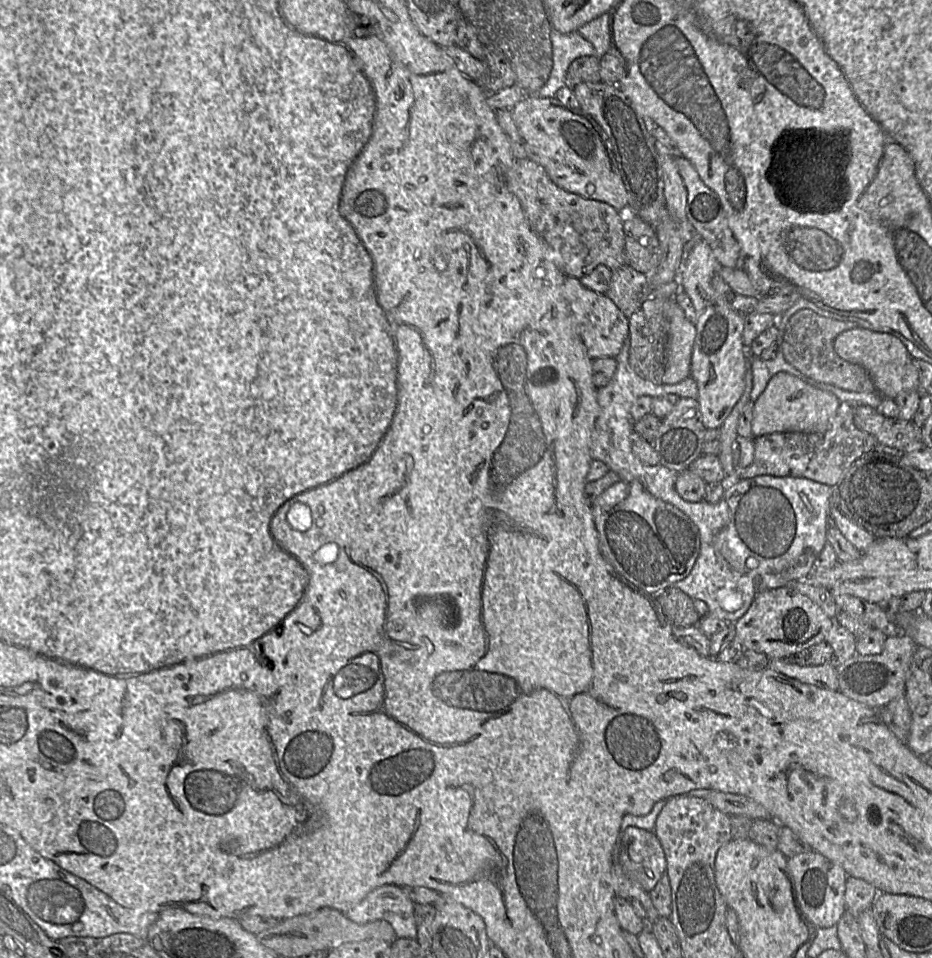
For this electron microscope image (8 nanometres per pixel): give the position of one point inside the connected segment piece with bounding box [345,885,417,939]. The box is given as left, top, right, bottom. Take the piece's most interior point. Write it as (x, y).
(388, 902)

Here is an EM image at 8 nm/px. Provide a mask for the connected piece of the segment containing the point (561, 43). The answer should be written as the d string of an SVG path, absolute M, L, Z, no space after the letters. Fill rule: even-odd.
M552 29L550 39L553 67L547 82L538 92L542 97L555 97L556 92L565 86L566 73L573 60L596 55L593 45L578 32L562 33Z

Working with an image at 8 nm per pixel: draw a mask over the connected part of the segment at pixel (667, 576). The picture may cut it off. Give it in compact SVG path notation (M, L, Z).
M623 481L606 489L592 504L603 557L626 580L649 594L672 587L689 575L700 554L700 533L674 505L650 494L639 481Z

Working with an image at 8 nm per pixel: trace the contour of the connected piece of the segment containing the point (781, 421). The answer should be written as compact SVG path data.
M779 372L753 403L752 436L781 432L822 433L829 427L840 401L830 392L815 388L799 378Z

